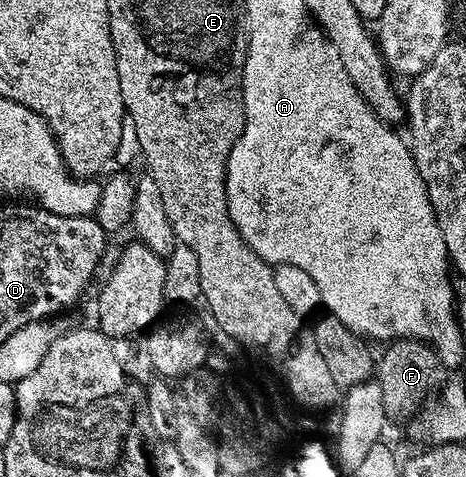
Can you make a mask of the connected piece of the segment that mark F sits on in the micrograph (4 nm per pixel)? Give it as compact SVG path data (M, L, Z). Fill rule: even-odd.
M412 338L396 339L388 342L384 347L387 348L384 349L383 356L380 354L377 359L377 381L381 385L381 405L385 405L388 420L407 421L442 388L449 371L444 367L441 357L430 343L422 343L421 340Z

